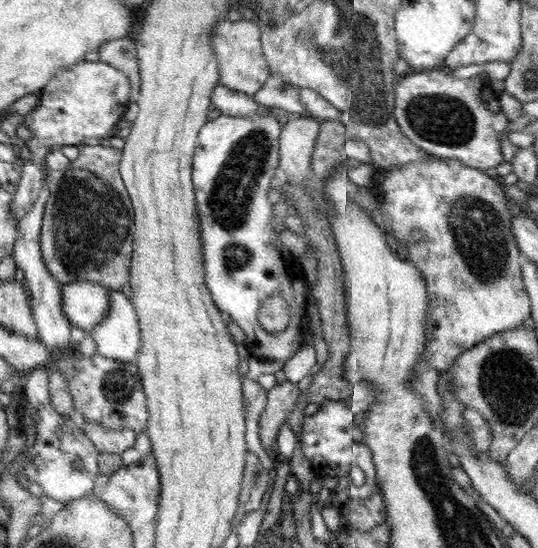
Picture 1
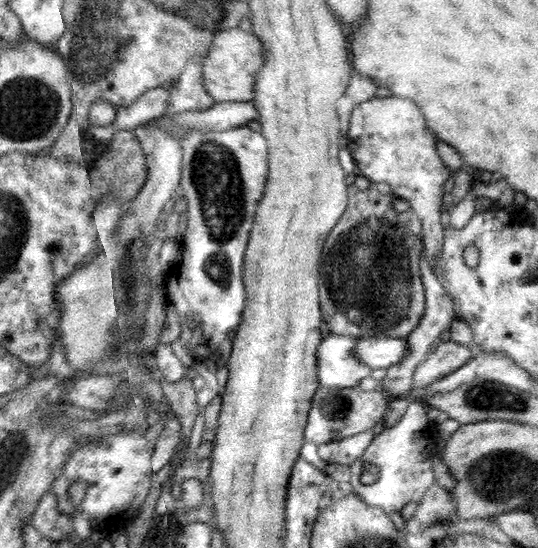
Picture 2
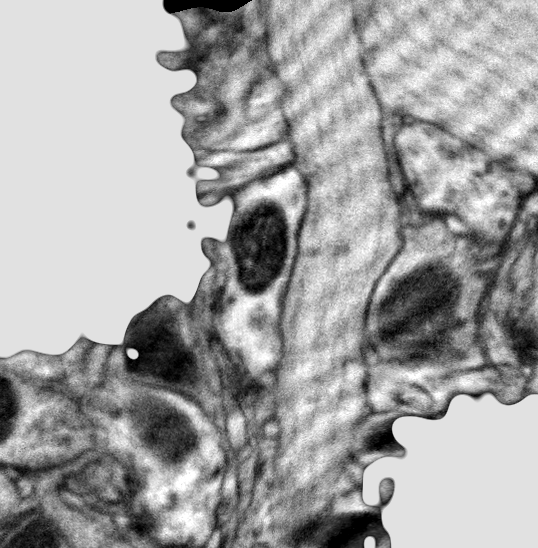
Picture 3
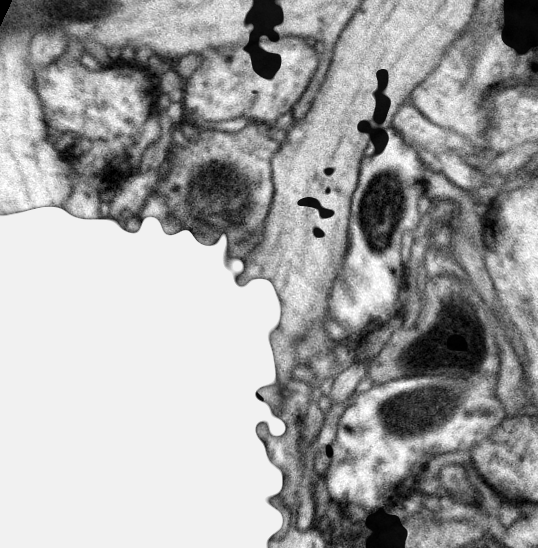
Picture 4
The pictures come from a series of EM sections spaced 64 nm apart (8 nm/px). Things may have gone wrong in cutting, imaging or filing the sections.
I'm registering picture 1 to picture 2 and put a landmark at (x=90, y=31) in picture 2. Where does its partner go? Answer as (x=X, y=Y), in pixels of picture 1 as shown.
(x=366, y=79)

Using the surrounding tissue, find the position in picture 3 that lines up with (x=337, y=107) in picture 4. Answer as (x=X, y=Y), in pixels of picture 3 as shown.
(x=358, y=167)

